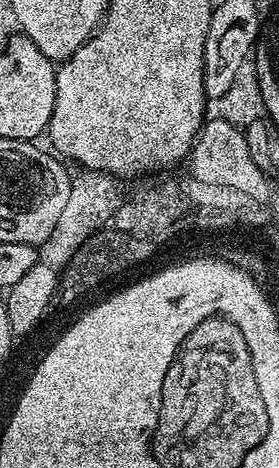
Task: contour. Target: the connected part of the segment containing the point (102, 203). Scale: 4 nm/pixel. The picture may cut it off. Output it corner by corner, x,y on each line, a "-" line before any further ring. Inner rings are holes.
84,170
80,174
72,178
68,202
65,203
49,239
40,245
37,251
40,264
58,273
65,268
69,259
86,239
110,222
112,215
123,202
123,196
117,187
118,182
110,174
91,170

